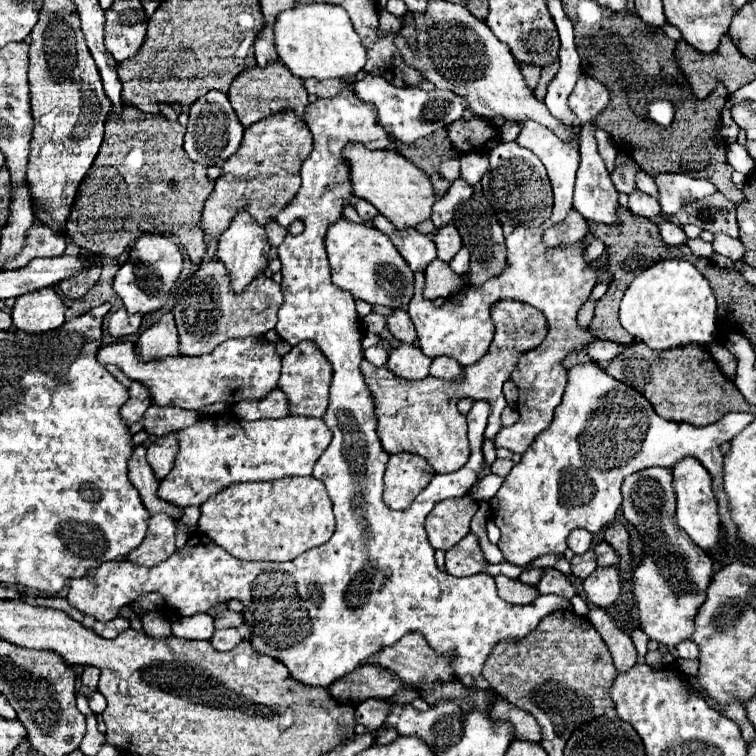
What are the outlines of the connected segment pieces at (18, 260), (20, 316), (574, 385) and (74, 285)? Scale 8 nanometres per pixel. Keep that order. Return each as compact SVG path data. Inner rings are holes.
M34 224L28 230L28 240L20 252L20 256L8 260L6 268L16 270L16 268L24 268L30 260L38 258L38 256L62 256L66 250L66 240L62 234L56 234L52 228L44 226L44 224Z
M42 288L40 292L28 292L16 298L12 310L12 322L16 330L28 334L44 334L64 324L64 304L54 288Z
M580 364L570 368L568 384L562 402L554 412L550 428L544 430L534 440L534 444L522 454L522 462L512 468L512 472L506 476L502 488L496 494L500 498L500 506L498 510L494 510L494 522L502 532L498 546L504 554L504 560L526 568L544 554L564 554L566 538L576 528L590 530L592 534L600 532L614 520L620 508L622 480L638 470L650 466L672 468L684 456L694 456L708 468L712 484L716 484L716 478L722 478L724 460L720 446L732 440L736 434L740 434L752 420L754 414L726 414L718 422L708 426L670 422L660 418L654 412L652 404L640 392L610 378L598 364Z
M92 258L92 260L96 260L96 262L94 262L94 266L92 266L88 272L80 272L78 276L72 276L72 278L62 280L62 282L58 284L60 294L64 294L64 296L70 298L70 300L78 300L78 298L82 298L90 288L96 286L96 282L98 282L98 278L100 278L100 260L98 260L98 258Z

